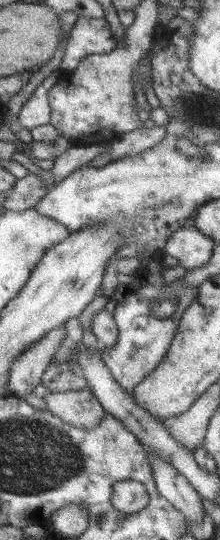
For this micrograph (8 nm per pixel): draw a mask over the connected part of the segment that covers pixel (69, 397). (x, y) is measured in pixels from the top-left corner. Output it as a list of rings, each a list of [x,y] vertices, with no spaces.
[[[94,387],[88,389],[67,391],[64,393],[50,392],[47,395],[48,407],[56,415],[64,418],[68,423],[80,428],[96,428],[104,418],[108,418],[108,411],[94,393]]]

